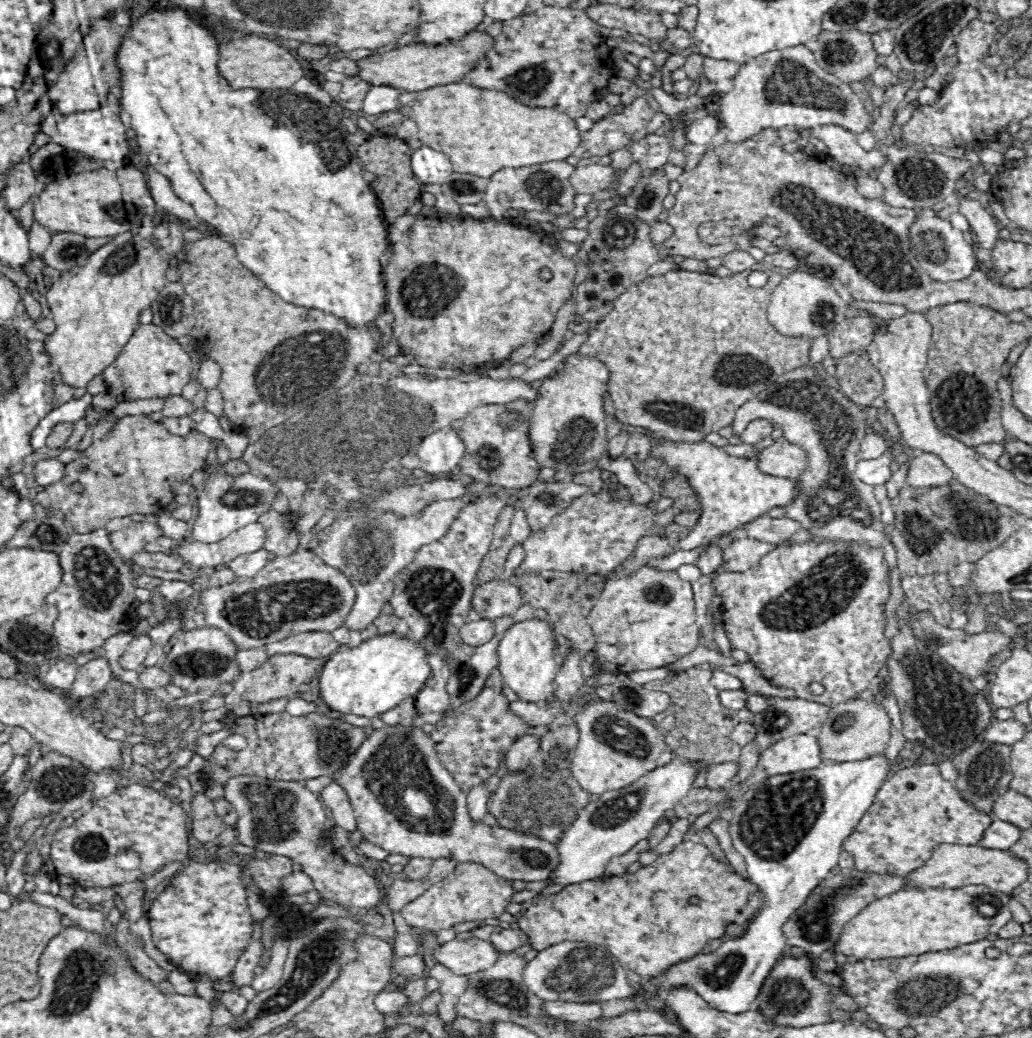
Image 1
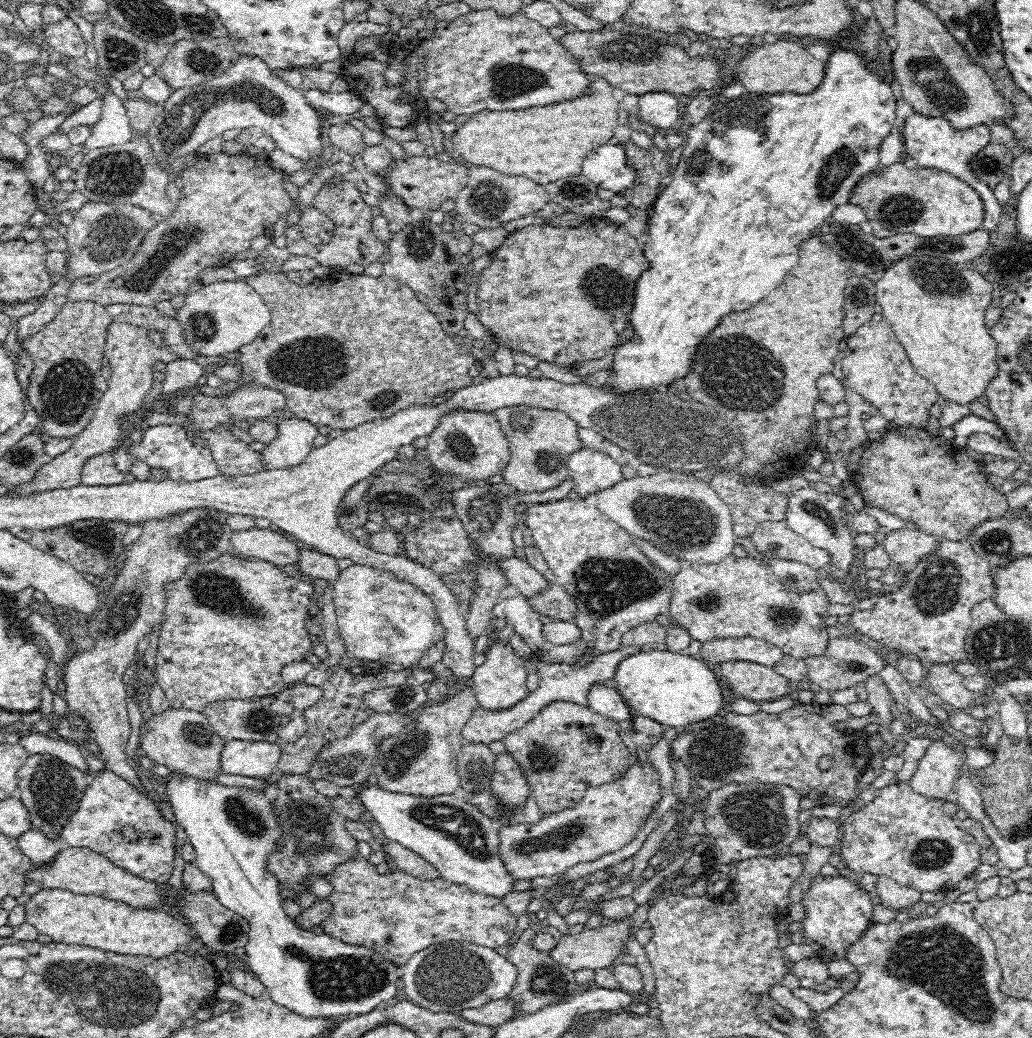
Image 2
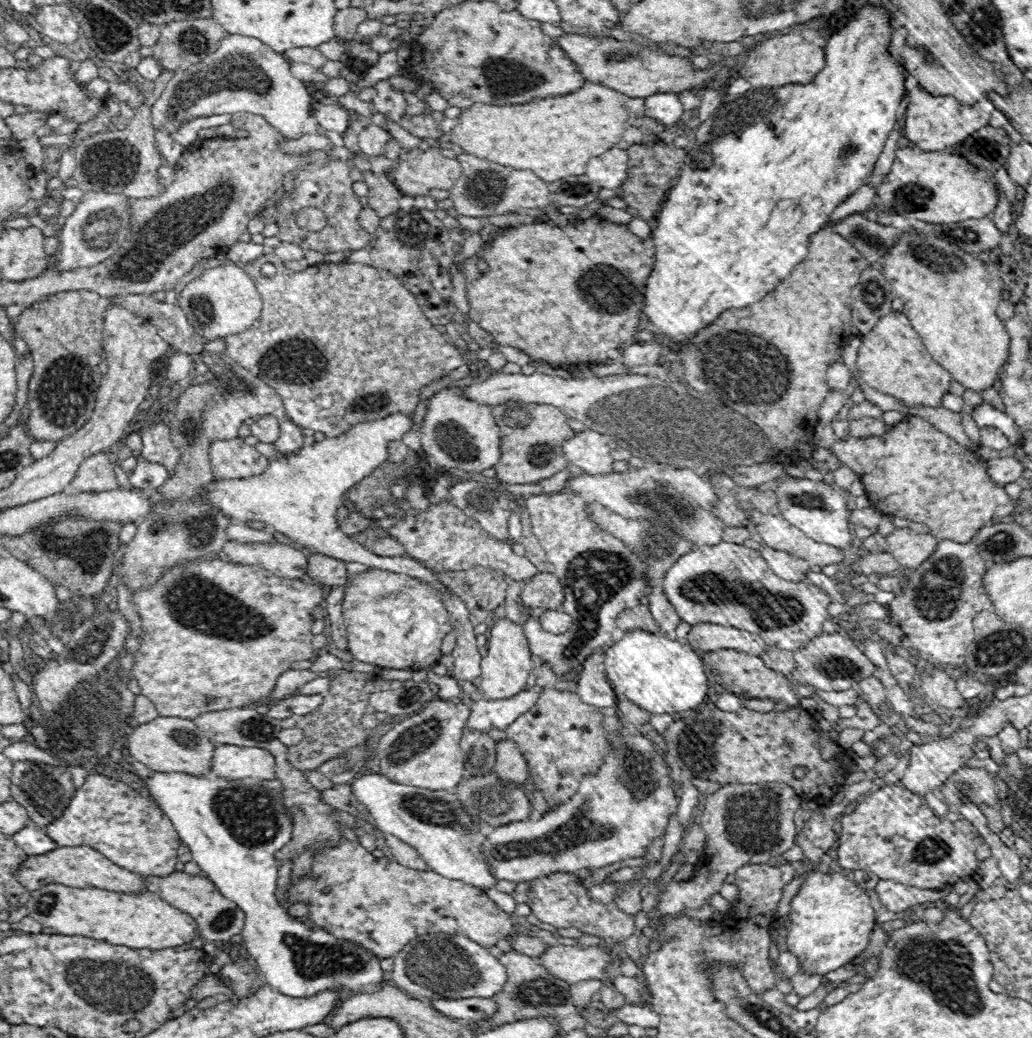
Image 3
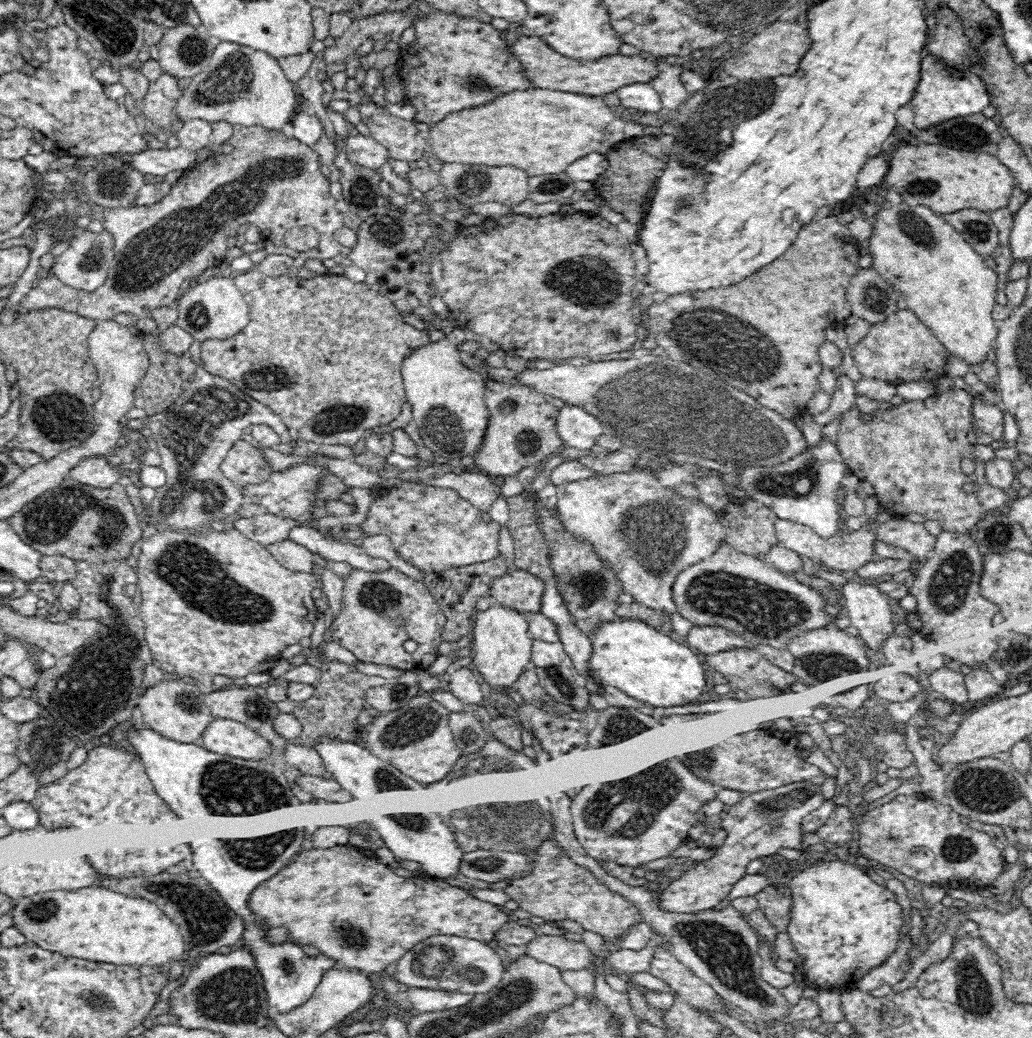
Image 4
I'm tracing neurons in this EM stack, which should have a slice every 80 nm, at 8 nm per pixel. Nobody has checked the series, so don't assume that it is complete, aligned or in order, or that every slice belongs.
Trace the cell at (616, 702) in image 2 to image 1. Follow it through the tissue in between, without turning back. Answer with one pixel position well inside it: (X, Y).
(433, 697)

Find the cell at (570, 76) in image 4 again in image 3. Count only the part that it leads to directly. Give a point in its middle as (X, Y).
(631, 68)

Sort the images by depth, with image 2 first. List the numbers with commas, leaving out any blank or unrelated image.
2, 3, 1, 4

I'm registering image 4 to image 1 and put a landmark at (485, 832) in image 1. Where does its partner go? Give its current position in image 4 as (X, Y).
(550, 840)

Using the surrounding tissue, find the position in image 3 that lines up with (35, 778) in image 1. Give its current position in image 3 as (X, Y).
(991, 782)

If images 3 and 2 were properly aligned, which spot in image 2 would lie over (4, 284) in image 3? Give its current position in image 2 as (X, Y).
(5, 297)

